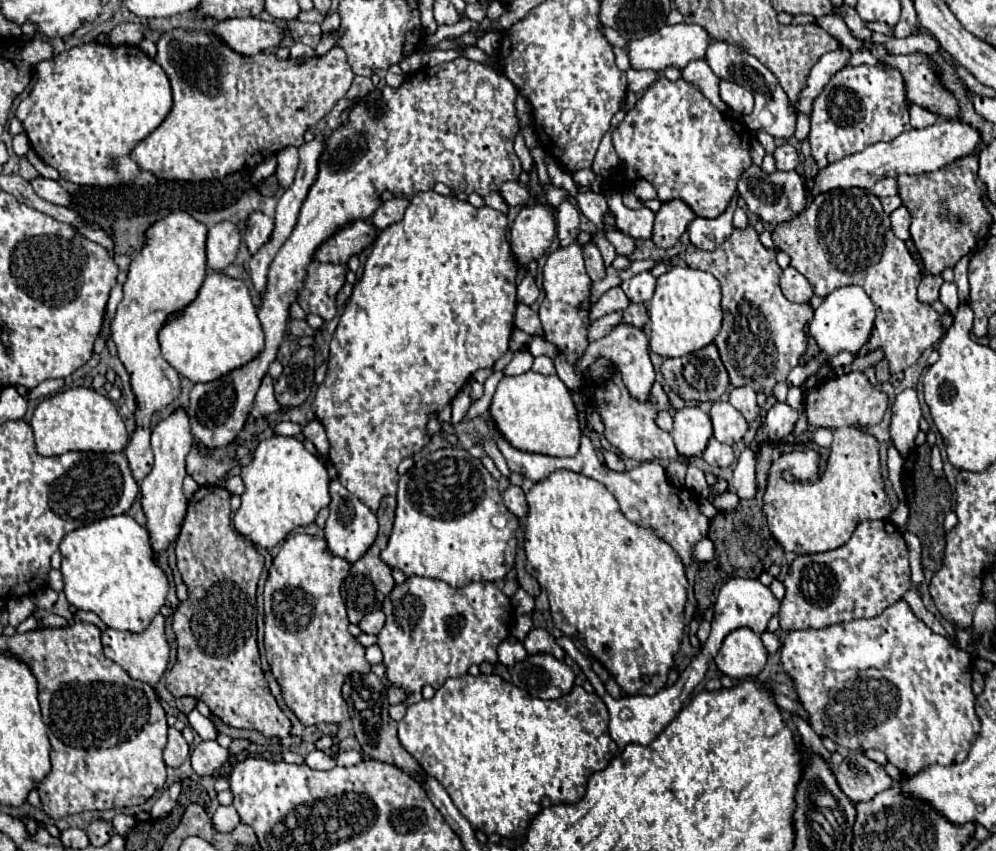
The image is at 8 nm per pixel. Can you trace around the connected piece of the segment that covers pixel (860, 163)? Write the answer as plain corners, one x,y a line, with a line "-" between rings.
940,120
928,128
922,130
908,130
902,132
892,142
878,142
868,146
862,152
850,154
842,160
836,160
834,164
828,164
826,168
818,170
816,178
806,182
808,196
816,196
820,192
830,192
836,188
864,188
870,190
878,180
882,178
896,178
900,174
924,174
934,172
956,158
962,158
970,154
980,142
978,130
974,130
966,122
952,122
952,120

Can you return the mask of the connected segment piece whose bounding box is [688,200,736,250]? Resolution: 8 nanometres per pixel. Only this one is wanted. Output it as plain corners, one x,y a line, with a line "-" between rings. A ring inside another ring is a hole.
732,200
722,212
722,216
716,218
694,218
694,222
688,226
690,242
702,250
716,250
734,230
732,226
732,214
736,210
736,200

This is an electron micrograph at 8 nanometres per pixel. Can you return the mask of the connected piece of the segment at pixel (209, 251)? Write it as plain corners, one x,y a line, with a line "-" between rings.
218,222
208,230
208,242
206,242
206,256
208,256
208,268
222,272
226,266
230,266
238,254
240,248
240,228
234,222

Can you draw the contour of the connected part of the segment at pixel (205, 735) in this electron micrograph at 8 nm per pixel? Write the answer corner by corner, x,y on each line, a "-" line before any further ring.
192,710
192,712
188,714
188,720
190,720
190,726
200,734
202,740
216,740
218,730
216,730
214,724
212,724
206,716
202,716
198,710

